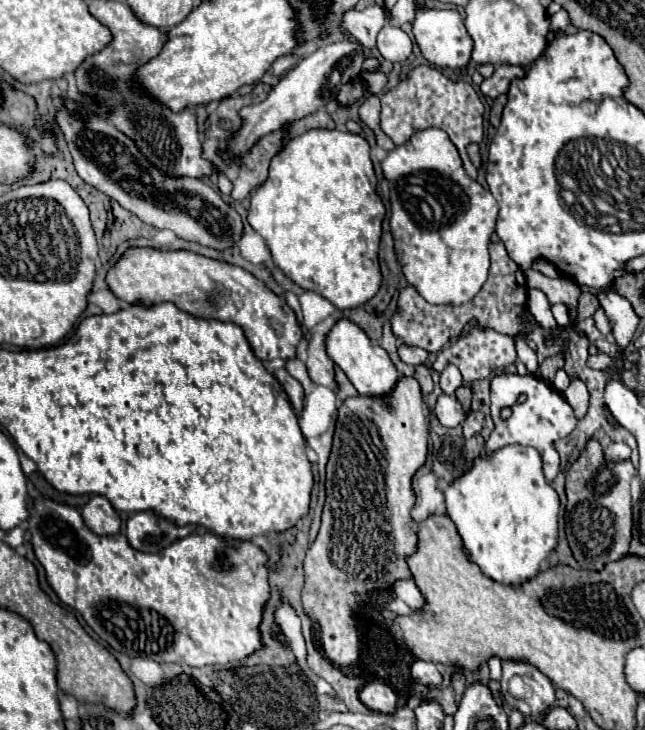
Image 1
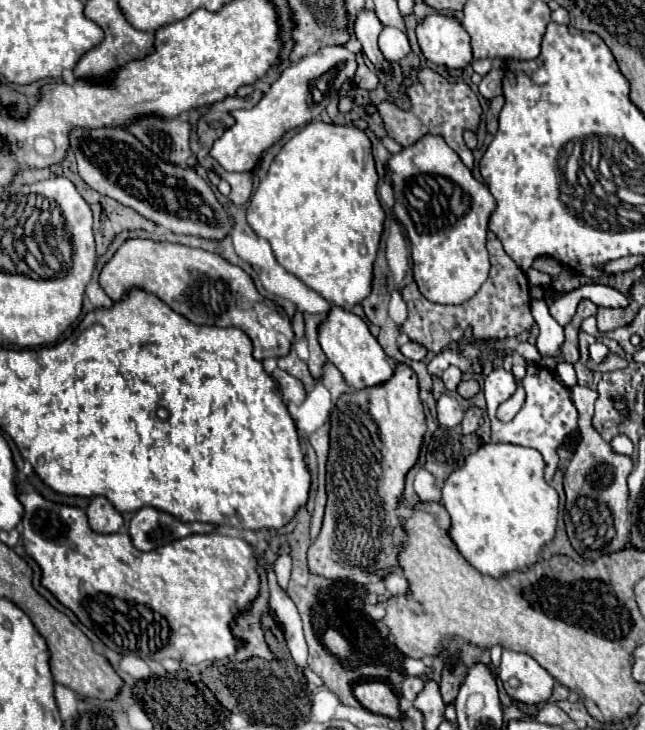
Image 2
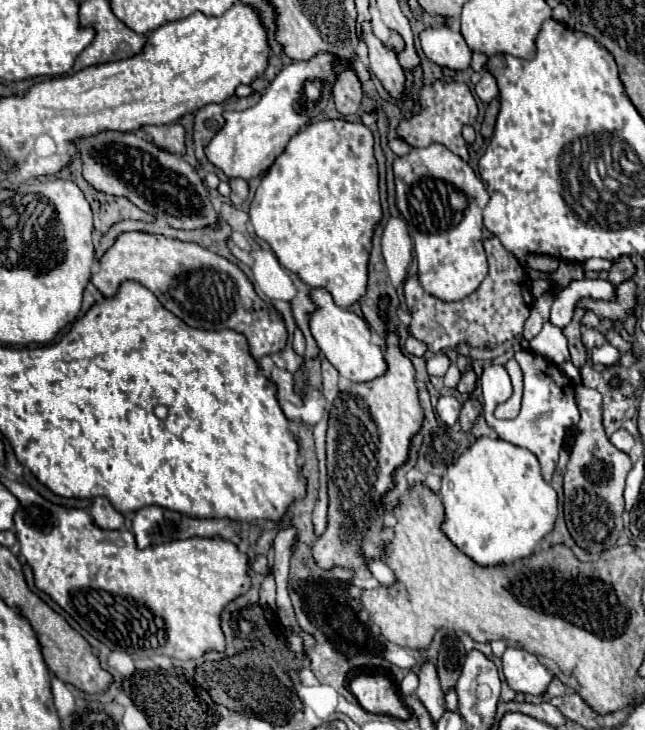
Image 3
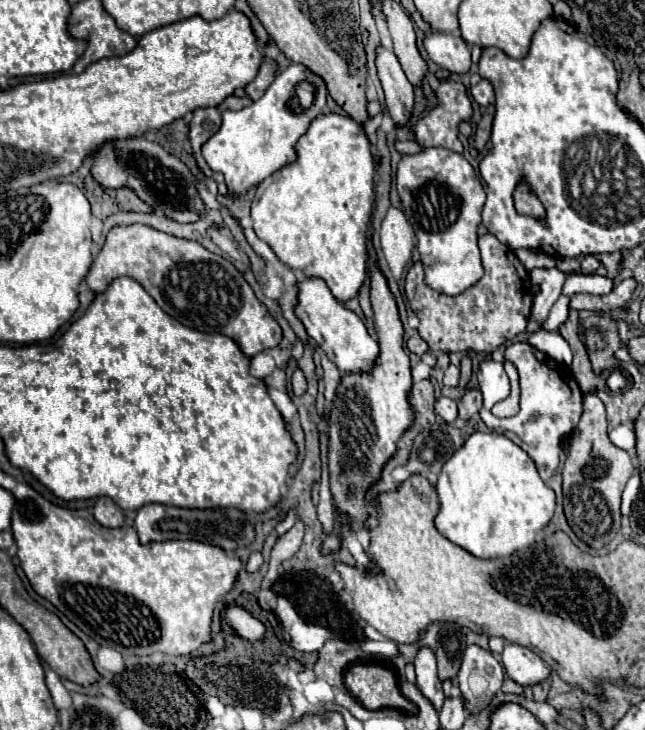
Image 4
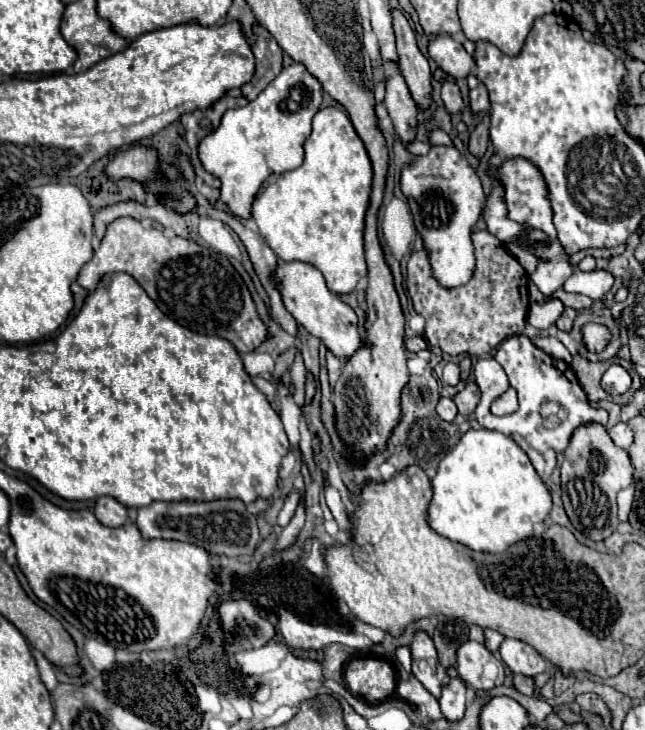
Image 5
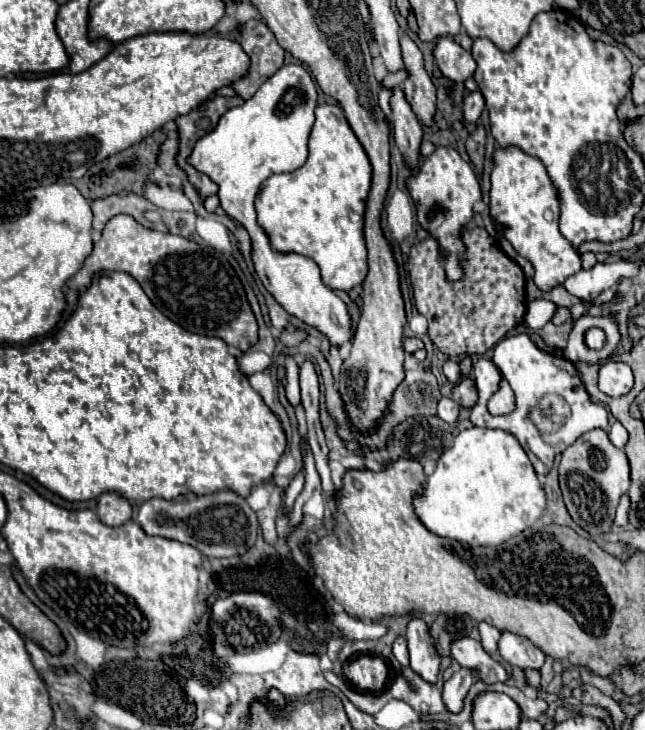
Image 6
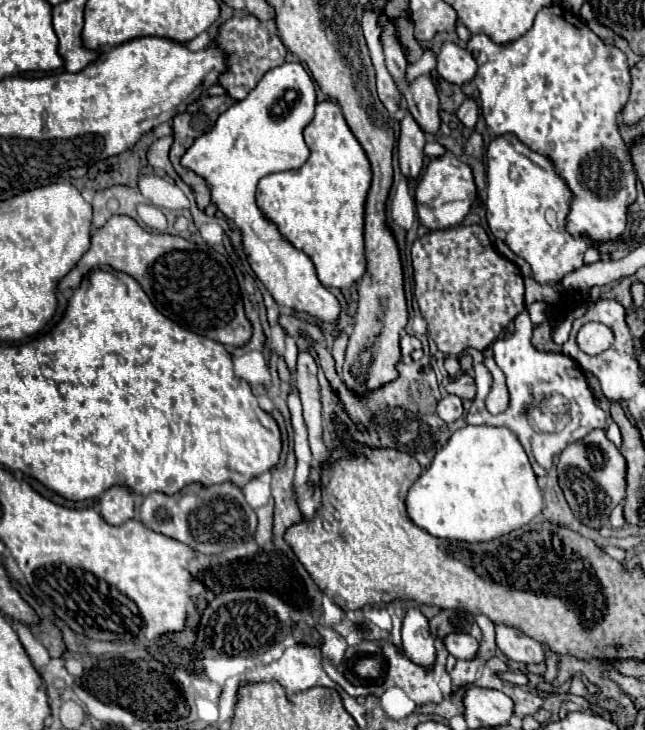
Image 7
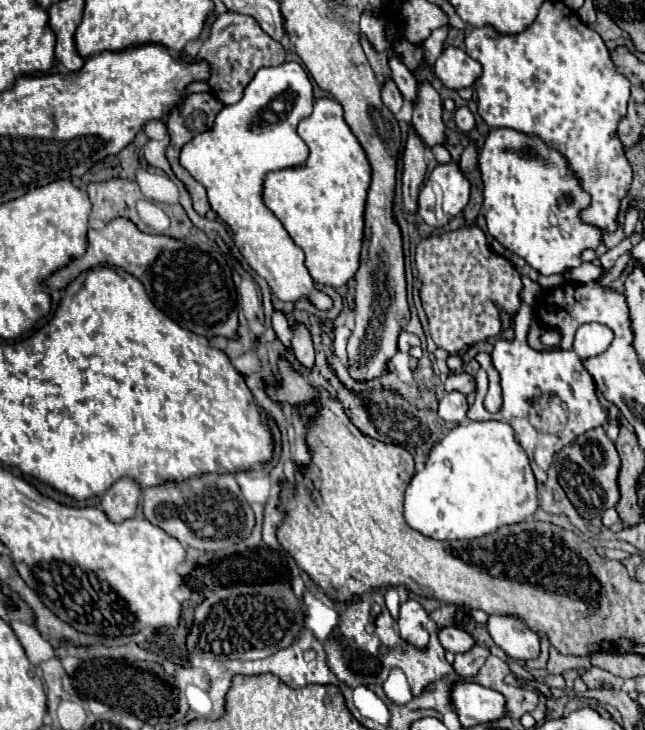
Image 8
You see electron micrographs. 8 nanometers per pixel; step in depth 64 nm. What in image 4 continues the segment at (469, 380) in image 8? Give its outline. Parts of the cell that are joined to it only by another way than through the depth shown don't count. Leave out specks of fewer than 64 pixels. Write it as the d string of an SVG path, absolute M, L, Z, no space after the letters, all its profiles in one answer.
M470 388L464 394L464 398L458 402L458 412L460 412L462 420L468 420L470 416L474 416L476 412L480 412L480 408L482 408L482 396L474 388Z

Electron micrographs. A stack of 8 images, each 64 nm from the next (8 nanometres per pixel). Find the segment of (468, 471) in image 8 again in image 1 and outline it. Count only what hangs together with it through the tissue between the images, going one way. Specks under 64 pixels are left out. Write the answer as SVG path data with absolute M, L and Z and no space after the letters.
M504 446L496 450L490 458L480 456L470 472L454 480L444 490L448 516L458 528L458 534L464 540L466 554L472 562L476 562L486 576L502 584L522 584L534 578L540 572L540 566L550 558L550 554L558 546L558 510L560 500L556 490L546 482L542 474L542 458L536 448L530 446Z

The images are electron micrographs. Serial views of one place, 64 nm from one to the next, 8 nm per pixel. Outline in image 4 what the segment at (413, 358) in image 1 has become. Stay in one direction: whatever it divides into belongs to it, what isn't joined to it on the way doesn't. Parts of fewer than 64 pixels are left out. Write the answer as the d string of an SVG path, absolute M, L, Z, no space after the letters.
M418 334L410 336L408 342L406 342L406 346L408 346L410 352L414 352L414 354L418 354L418 356L422 356L424 352L428 352L428 344L426 344Z

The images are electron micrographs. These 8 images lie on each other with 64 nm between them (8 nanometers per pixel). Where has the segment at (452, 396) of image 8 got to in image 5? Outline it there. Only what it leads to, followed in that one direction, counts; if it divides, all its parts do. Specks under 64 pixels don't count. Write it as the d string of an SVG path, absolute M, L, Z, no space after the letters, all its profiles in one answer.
M440 398L438 406L436 406L436 412L438 412L438 416L440 416L442 420L446 420L446 422L454 422L454 418L456 418L456 414L458 414L456 404L454 404L450 398Z

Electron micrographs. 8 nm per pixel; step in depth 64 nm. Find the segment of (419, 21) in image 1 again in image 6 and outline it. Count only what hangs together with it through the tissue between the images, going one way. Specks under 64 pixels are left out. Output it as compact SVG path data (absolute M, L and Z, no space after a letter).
M440 38L434 46L434 60L442 74L454 82L464 82L476 70L476 62L470 52L466 52L452 38Z

